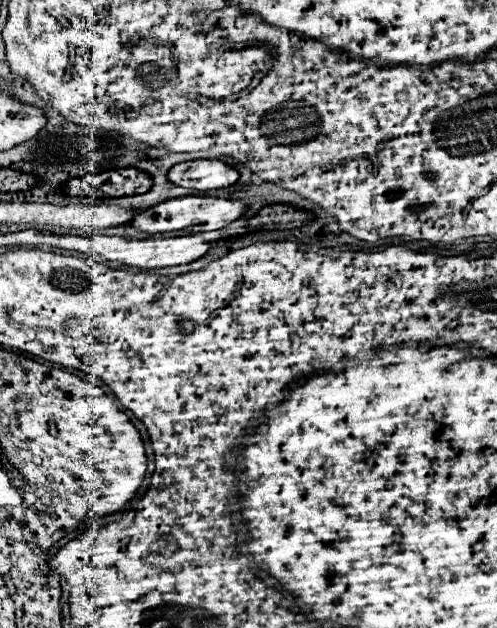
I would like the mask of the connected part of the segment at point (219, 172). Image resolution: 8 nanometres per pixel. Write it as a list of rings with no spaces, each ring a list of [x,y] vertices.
[[[182,161],[168,171],[170,183],[196,191],[212,191],[230,187],[238,181],[238,171],[224,161]]]

